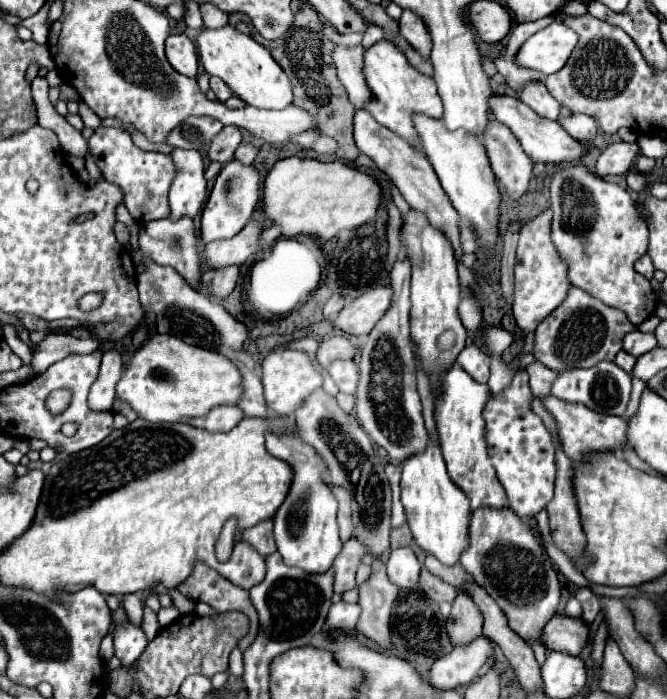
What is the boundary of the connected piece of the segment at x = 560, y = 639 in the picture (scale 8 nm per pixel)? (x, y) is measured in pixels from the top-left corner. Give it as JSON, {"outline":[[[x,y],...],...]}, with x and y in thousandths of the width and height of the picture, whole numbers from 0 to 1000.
{"outline":[[[834,878],[825,884],[822,896],[816,896],[816,924],[831,933],[852,933],[858,938],[870,938],[870,930],[879,924],[885,910],[885,898],[867,887],[846,878]]]}

